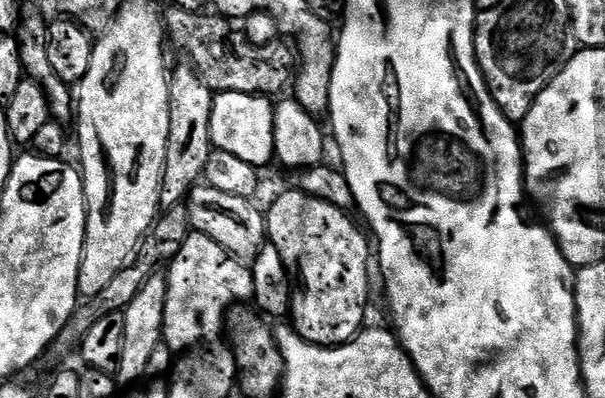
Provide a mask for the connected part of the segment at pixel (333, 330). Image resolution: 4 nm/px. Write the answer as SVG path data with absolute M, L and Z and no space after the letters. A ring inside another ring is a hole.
M286 190L267 209L268 243L279 250L286 269L297 272L301 287L291 296L291 327L308 344L318 344L320 348L348 344L366 323L371 240L357 229L351 217L329 201L294 190Z

